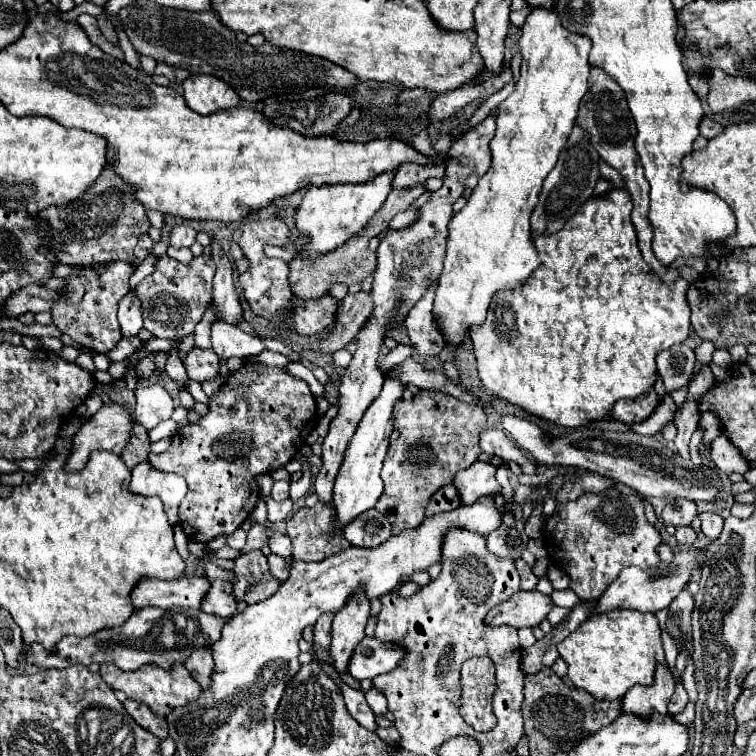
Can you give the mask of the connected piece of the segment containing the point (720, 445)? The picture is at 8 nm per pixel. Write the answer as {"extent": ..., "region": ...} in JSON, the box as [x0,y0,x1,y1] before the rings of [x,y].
{"extent":[710,434,750,474],"region":[[[720,434],[714,440],[710,456],[712,456],[716,468],[724,474],[744,474],[750,468],[750,463],[746,462],[742,456],[738,456],[738,450],[728,442],[728,438],[724,434]]]}

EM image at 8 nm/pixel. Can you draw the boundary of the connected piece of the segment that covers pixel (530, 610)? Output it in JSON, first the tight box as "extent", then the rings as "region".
{"extent":[484,590,552,628],"region":[[[520,590],[500,606],[494,606],[486,614],[484,622],[490,626],[506,624],[512,628],[536,628],[548,616],[552,606],[552,598],[540,594],[538,590]]]}

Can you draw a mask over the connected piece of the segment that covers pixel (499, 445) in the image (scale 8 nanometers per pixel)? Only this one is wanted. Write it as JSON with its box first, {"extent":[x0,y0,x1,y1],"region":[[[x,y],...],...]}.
{"extent":[480,430,538,474],"region":[[[484,430],[480,434],[480,446],[488,454],[502,456],[502,452],[504,452],[504,460],[518,462],[522,466],[522,470],[528,472],[528,474],[534,474],[538,470],[538,464],[536,462],[530,462],[524,456],[524,452],[502,430]]]}

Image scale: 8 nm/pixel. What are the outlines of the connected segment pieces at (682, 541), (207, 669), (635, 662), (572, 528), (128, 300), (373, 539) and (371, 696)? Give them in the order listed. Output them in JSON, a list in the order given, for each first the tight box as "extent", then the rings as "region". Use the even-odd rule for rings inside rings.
[{"extent":[676,526,698,546],"region":[[[682,526],[682,528],[676,528],[676,540],[680,546],[692,546],[698,538],[698,534],[692,530],[692,526]]]},{"extent":[184,648,214,688],"region":[[[198,648],[196,652],[192,652],[192,656],[188,656],[188,660],[184,660],[184,666],[202,688],[210,688],[210,674],[212,674],[212,666],[214,666],[210,648]]]},{"extent":[558,610,664,700],"region":[[[636,610],[592,614],[576,632],[558,644],[558,652],[568,664],[568,678],[574,686],[588,690],[596,700],[616,700],[634,684],[650,686],[654,682],[656,662],[664,662],[656,616]]]},{"extent":[544,484,662,600],"region":[[[614,484],[612,488],[614,488],[612,494],[610,492],[602,492],[602,494],[586,492],[584,496],[578,496],[576,500],[570,500],[568,504],[558,504],[554,514],[546,518],[546,524],[544,524],[548,556],[552,558],[554,564],[560,564],[564,568],[564,572],[570,578],[570,588],[578,594],[580,600],[598,600],[604,594],[604,588],[608,588],[608,584],[612,584],[612,580],[626,566],[638,566],[638,568],[650,570],[660,562],[658,546],[662,538],[658,530],[646,520],[642,498],[636,494],[624,494],[616,490],[616,488],[626,488],[626,486]]]},{"extent":[118,288,142,336],"region":[[[132,288],[118,304],[118,322],[120,322],[124,336],[136,336],[142,328],[140,300],[136,300],[136,296],[132,296]]]},{"extent":[344,508,390,548],"region":[[[376,508],[362,512],[344,528],[344,538],[358,548],[376,548],[390,536],[390,522],[388,518],[378,512]]]},{"extent":[364,686,388,714],"region":[[[372,686],[368,692],[364,692],[364,696],[366,696],[366,702],[368,702],[368,706],[372,708],[374,714],[386,714],[388,712],[386,698],[384,698],[384,694],[378,688]]]}]

